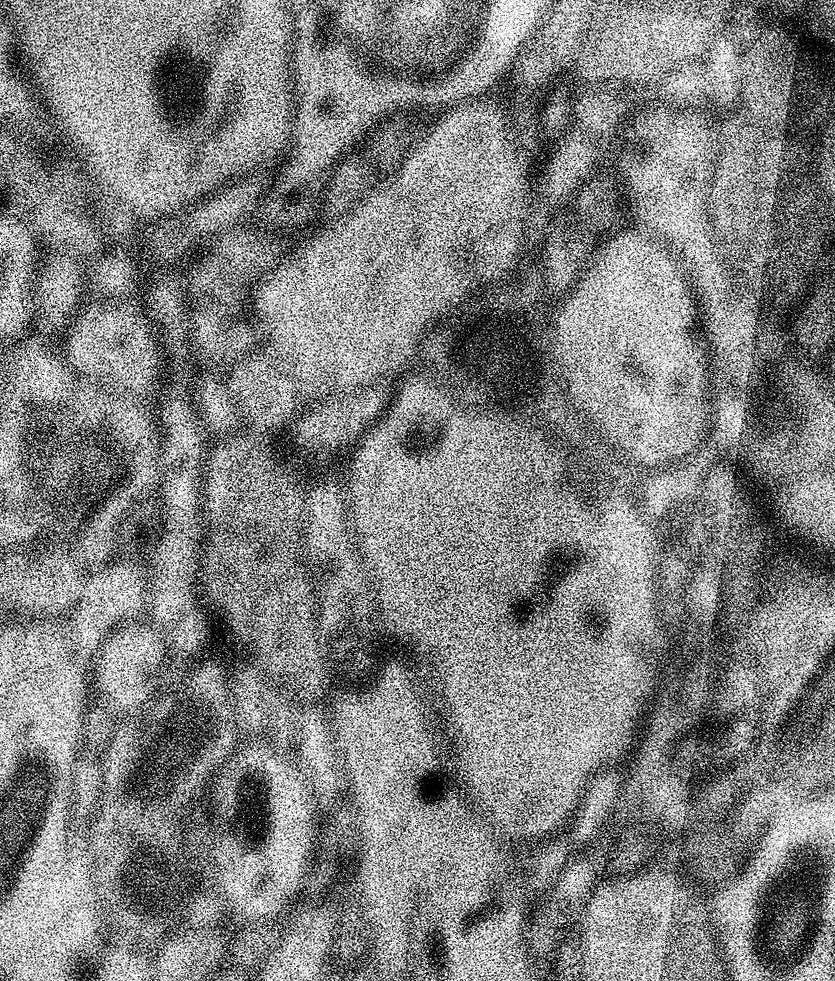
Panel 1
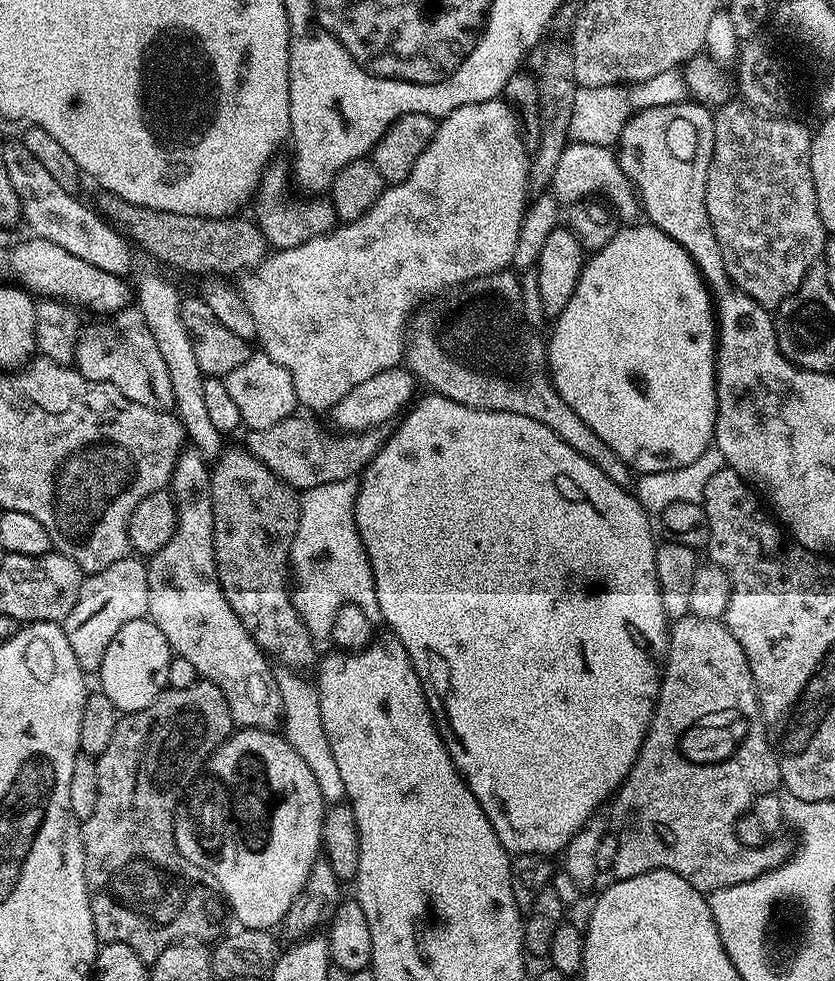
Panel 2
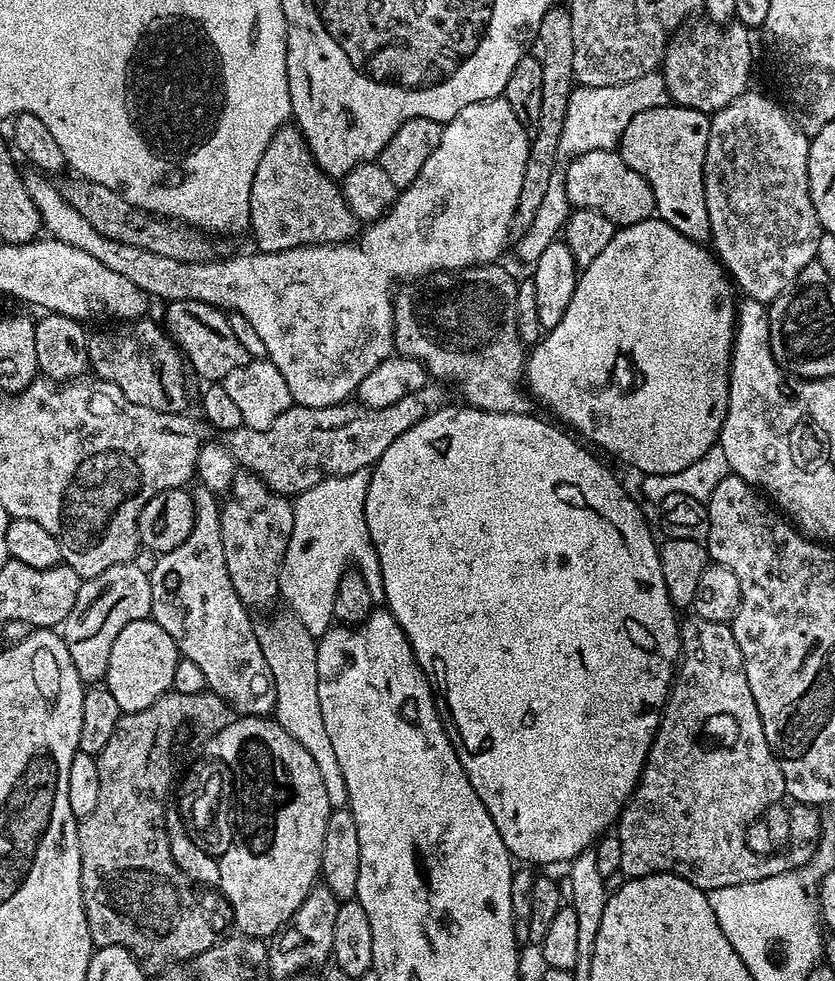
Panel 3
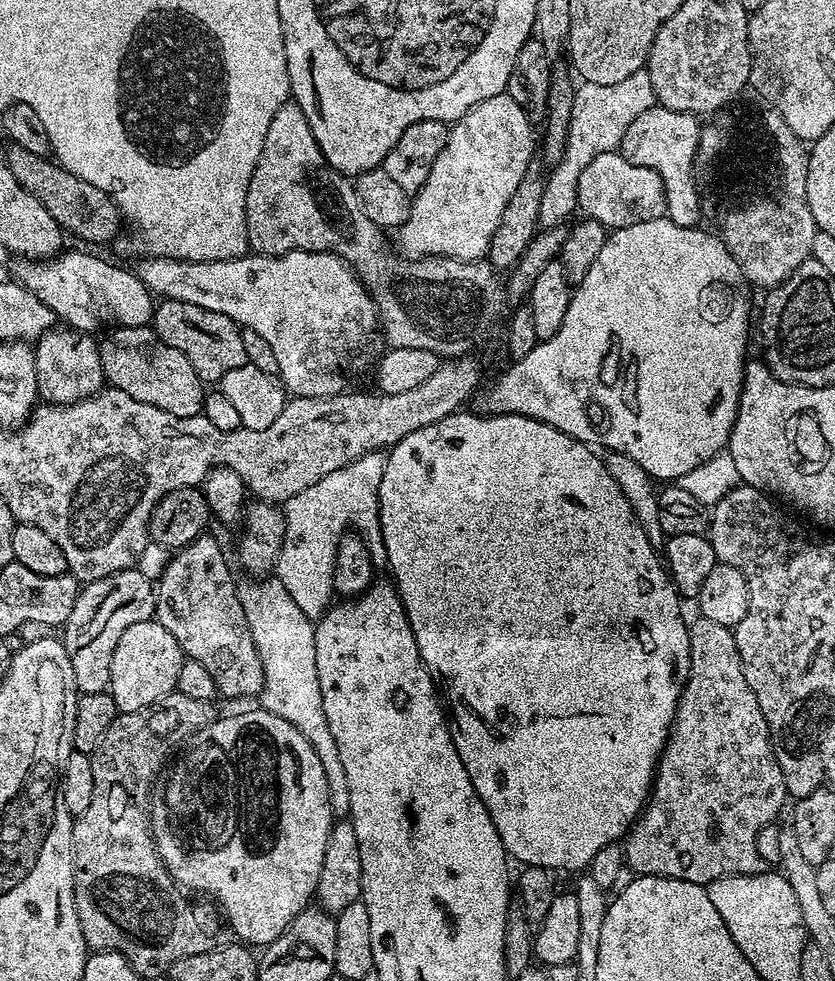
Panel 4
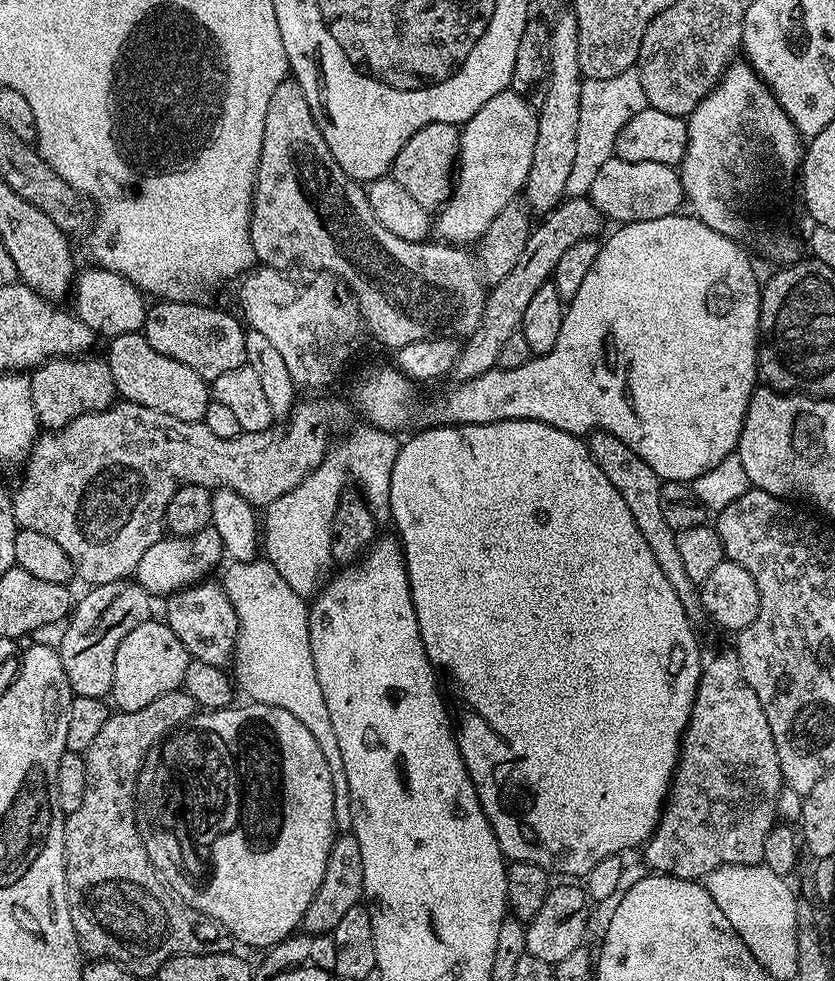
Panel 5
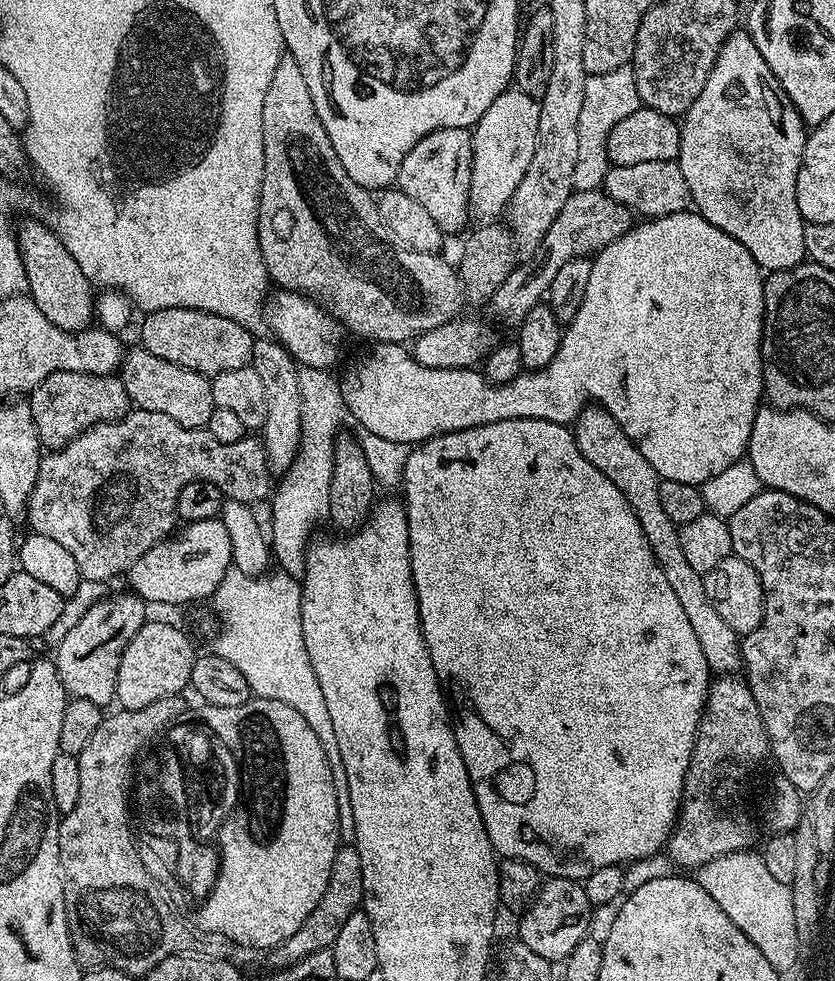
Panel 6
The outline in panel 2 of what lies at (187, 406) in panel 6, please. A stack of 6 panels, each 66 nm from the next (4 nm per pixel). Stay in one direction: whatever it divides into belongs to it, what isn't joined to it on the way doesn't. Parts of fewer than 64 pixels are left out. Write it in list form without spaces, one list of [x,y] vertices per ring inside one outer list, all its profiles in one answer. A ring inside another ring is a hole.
[[[129,306],[109,315],[107,318],[97,319],[97,324],[92,324],[80,333],[80,340],[76,344],[76,359],[74,367],[83,374],[87,380],[102,382],[122,390],[130,402],[138,402],[138,406],[153,408],[159,412],[172,412],[175,409],[174,382],[170,382],[170,369],[166,361],[162,359],[162,353],[158,351],[158,342],[154,342],[154,334],[150,334],[150,326],[146,326],[146,318],[140,309]]]

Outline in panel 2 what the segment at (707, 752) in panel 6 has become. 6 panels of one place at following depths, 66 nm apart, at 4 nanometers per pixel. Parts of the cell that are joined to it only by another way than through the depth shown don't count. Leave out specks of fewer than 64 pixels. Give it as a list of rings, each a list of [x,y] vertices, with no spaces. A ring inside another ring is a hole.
[[[688,613],[673,621],[668,630],[668,655],[662,669],[660,693],[648,733],[630,774],[611,801],[612,820],[616,823],[614,835],[618,842],[611,872],[618,880],[625,880],[654,870],[666,870],[678,874],[678,878],[686,878],[690,886],[705,894],[766,874],[768,871],[761,866],[754,848],[738,842],[736,824],[751,813],[752,805],[760,797],[773,795],[780,787],[780,759],[768,738],[764,719],[760,717],[760,699],[756,696],[754,678],[746,654],[742,646],[738,646],[738,638],[734,638],[728,625],[720,620]],[[731,720],[741,720],[744,733],[740,736],[740,745],[725,760],[704,760],[699,764],[680,752],[694,734],[720,732]]]

